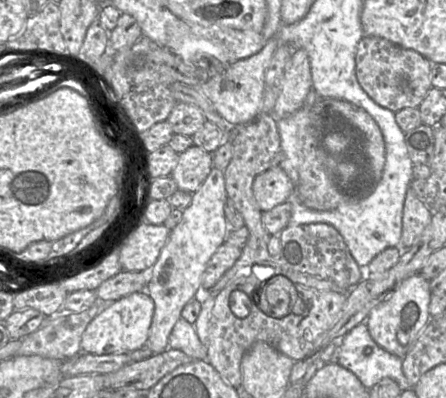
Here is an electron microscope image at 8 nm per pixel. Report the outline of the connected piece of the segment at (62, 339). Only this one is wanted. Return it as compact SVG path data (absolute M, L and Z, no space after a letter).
M97 301L82 312L59 312L48 317L38 330L22 338L17 355L39 355L62 362L78 356L86 327L112 302Z

